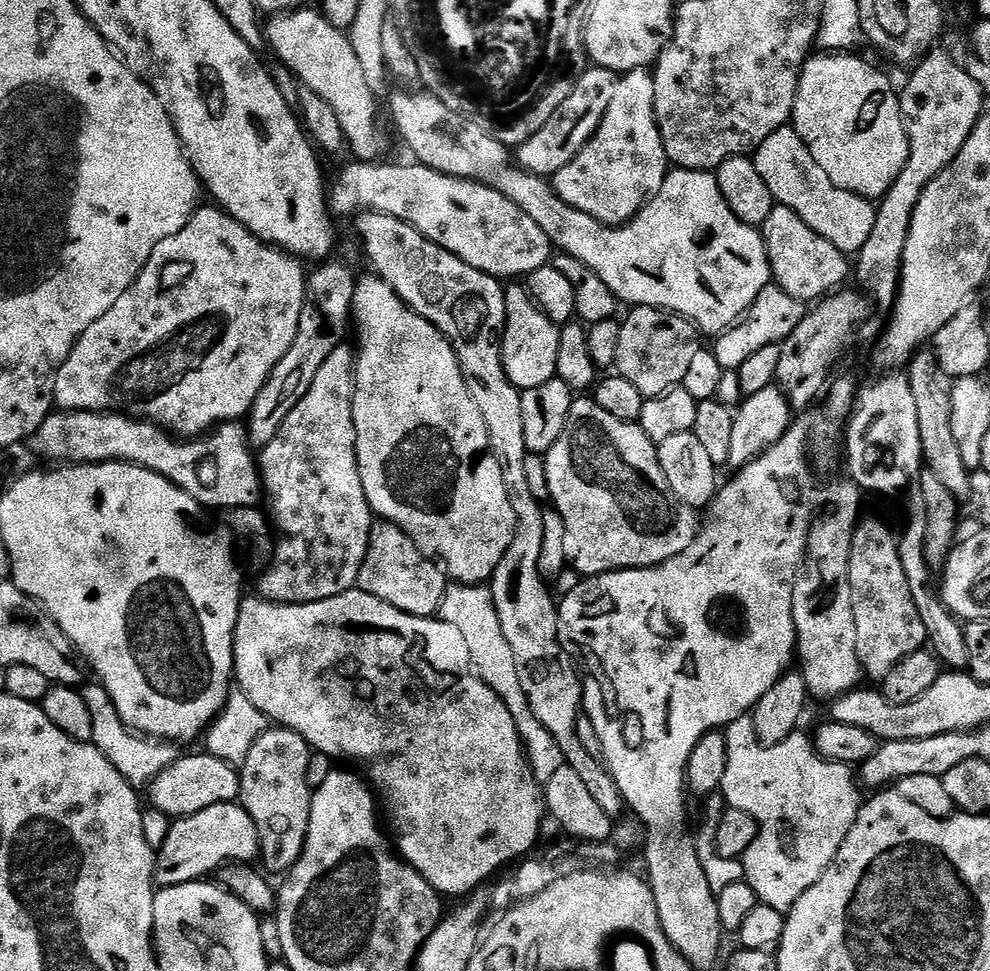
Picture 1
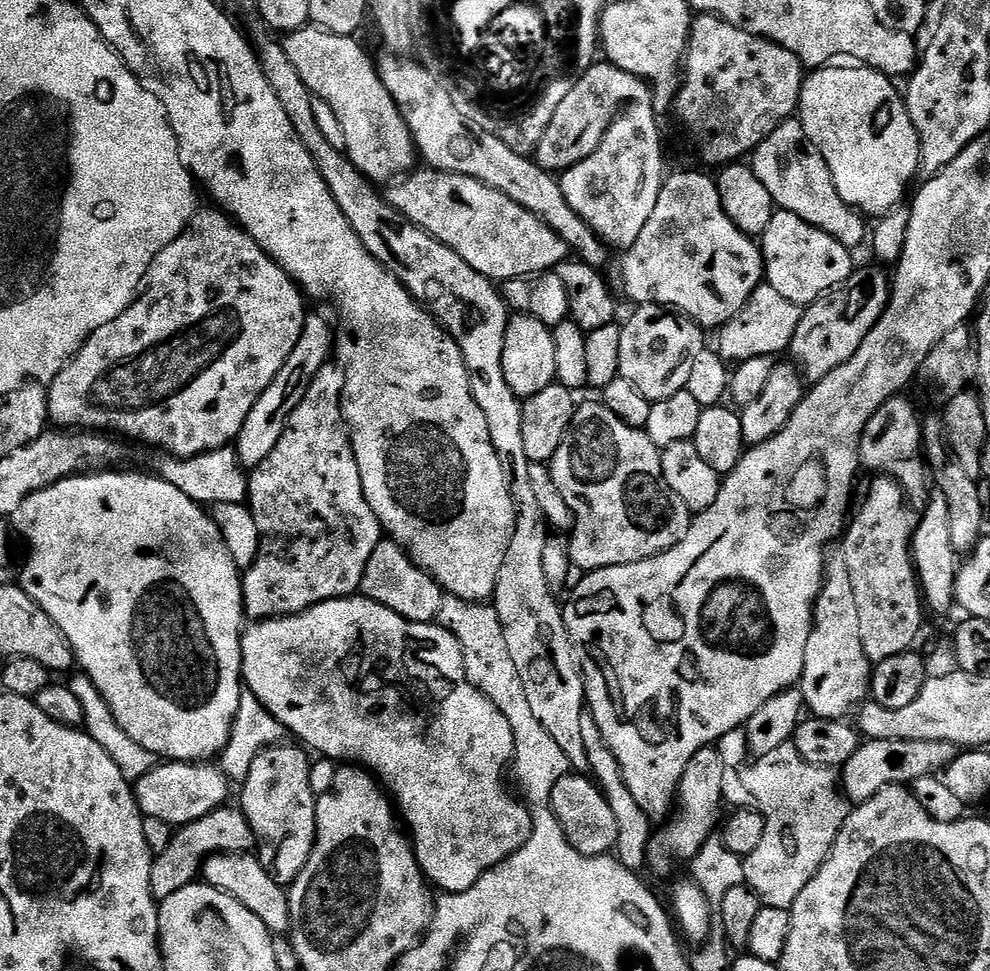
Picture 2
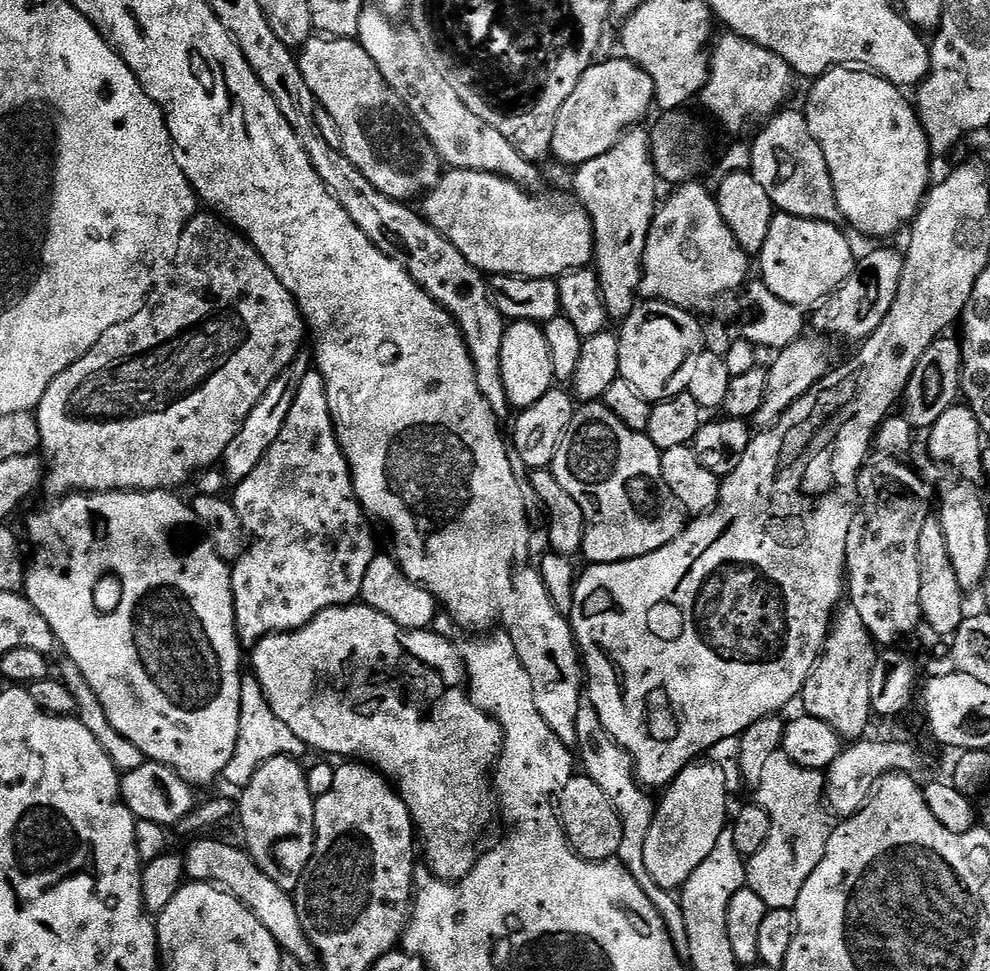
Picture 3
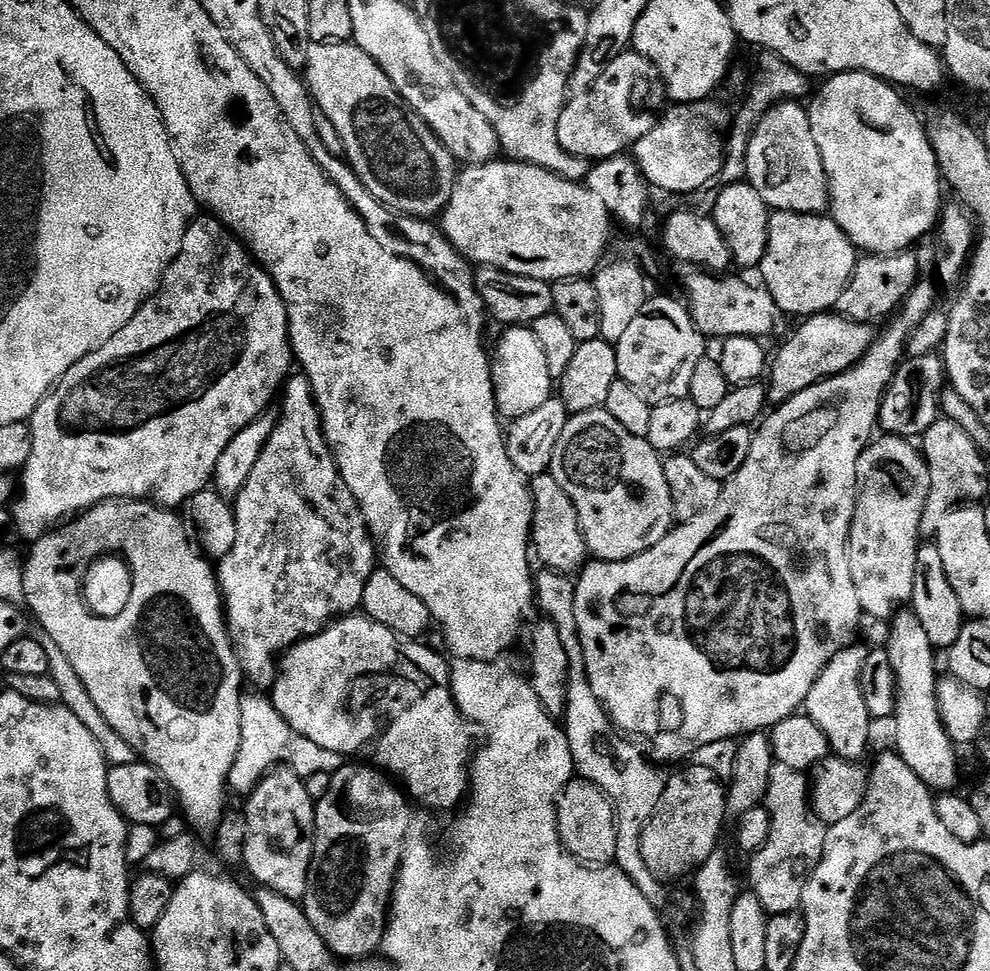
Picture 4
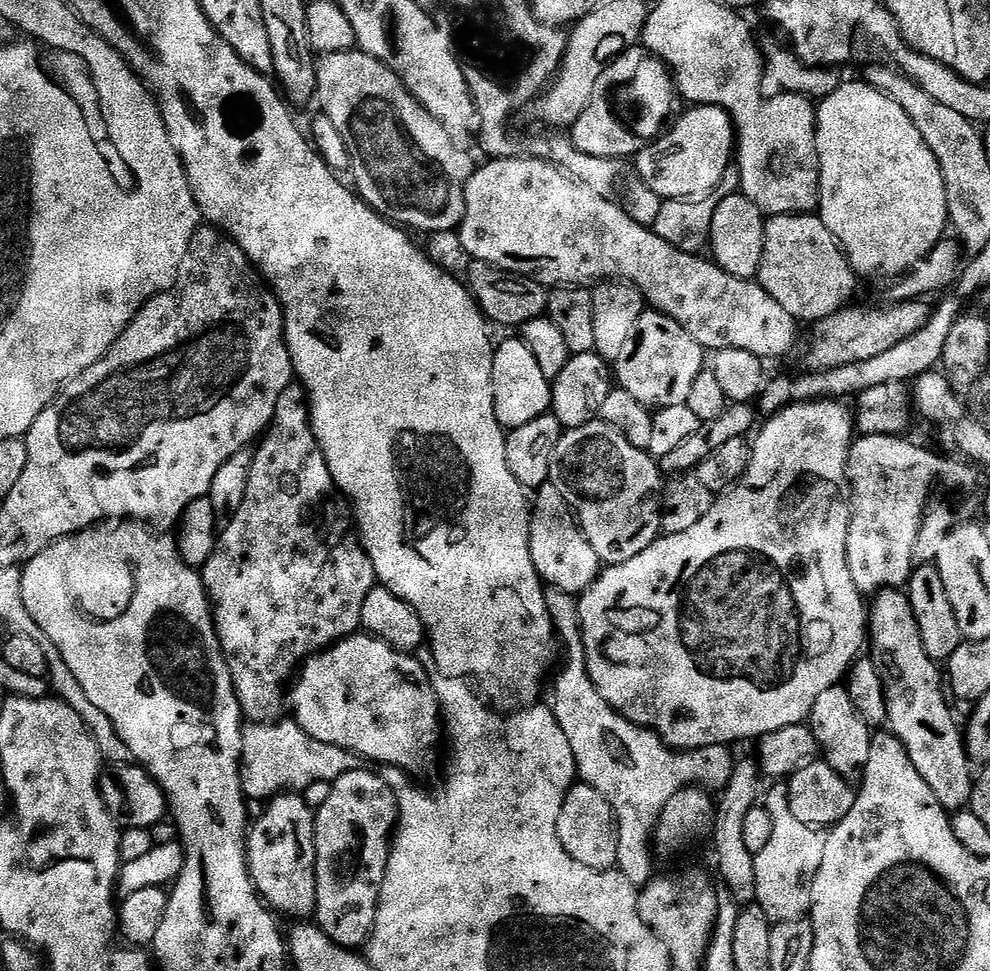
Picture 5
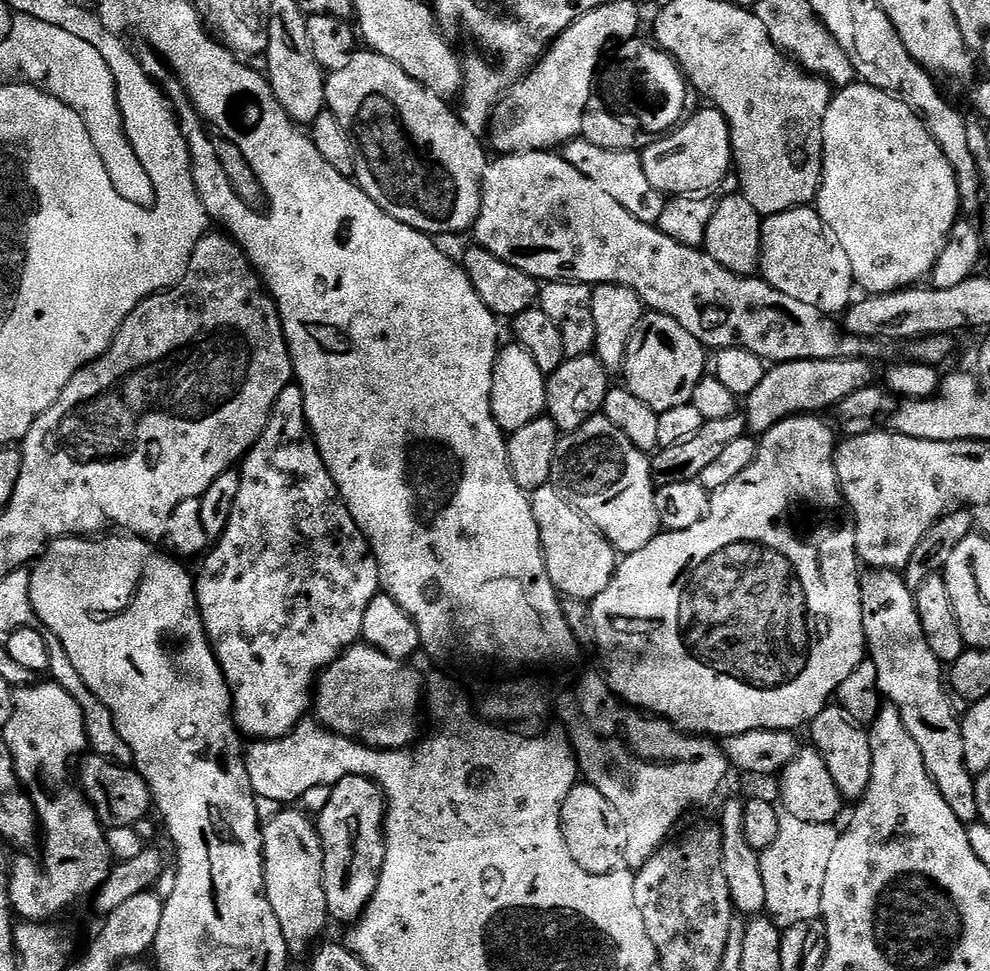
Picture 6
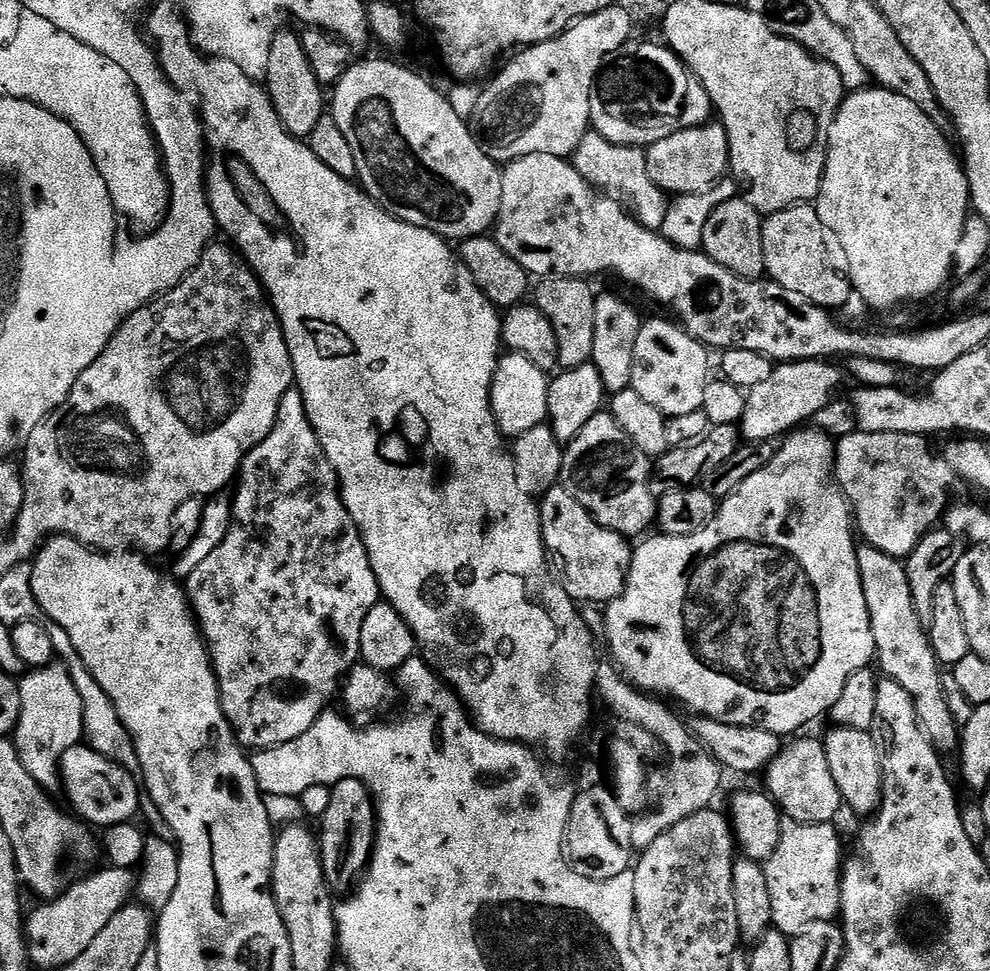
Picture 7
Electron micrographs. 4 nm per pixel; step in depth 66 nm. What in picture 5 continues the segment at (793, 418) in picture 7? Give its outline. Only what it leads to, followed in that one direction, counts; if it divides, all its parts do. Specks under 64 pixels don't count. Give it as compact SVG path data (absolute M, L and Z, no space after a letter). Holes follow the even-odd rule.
M947 296L943 297L945 300L940 305L935 305L929 320L917 333L906 338L906 342L898 342L898 346L886 350L886 354L878 354L878 358L866 358L864 362L857 364L825 368L822 372L805 371L804 376L796 376L793 380L788 376L780 376L772 381L769 379L758 396L759 411L764 414L775 414L797 402L842 398L846 392L859 394L870 387L890 382L891 379L909 381L920 377L924 372L933 371L943 361L946 338L950 338L954 322L962 315L961 297Z

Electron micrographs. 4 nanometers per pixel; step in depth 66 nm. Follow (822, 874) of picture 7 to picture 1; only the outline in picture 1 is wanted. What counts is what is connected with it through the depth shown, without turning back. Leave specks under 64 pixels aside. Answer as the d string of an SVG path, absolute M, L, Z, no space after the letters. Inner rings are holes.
M751 715L738 718L726 729L728 761L722 795L728 808L750 814L758 825L756 837L742 857L744 880L754 890L759 903L785 914L834 863L862 807L862 788L853 769L846 764L822 759L816 753L813 741L809 737L807 740L802 732L797 730L790 738L777 744L762 744L756 737Z

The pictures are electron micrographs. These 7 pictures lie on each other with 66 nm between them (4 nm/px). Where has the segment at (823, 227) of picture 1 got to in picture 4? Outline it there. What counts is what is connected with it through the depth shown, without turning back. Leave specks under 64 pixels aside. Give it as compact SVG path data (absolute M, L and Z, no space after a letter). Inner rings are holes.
M800 102L777 104L764 115L748 143L747 183L762 194L769 209L778 212L801 212L807 216L829 211L828 175L814 142L814 130L808 117L808 109Z

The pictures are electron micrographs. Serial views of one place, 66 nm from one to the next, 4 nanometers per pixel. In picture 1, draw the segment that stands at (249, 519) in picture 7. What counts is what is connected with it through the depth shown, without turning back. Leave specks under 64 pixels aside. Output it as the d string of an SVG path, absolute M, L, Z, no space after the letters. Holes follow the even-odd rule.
M345 342L338 345L334 354L322 362L302 402L290 410L286 422L282 422L282 430L278 430L274 439L258 452L262 492L266 504L268 500L267 511L274 529L272 558L259 577L259 595L271 604L309 604L350 591L357 587L360 567L368 553L374 513L368 505L366 490L362 490L358 470L354 426L356 352L350 344Z

